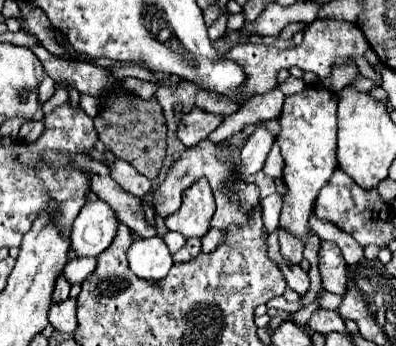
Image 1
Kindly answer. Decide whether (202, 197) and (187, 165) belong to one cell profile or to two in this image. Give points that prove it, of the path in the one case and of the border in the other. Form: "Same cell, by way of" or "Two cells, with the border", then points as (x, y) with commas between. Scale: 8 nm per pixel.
Two cells, with the border (165, 219), (168, 216), (174, 215), (179, 210), (181, 197), (185, 189), (200, 178), (207, 178), (210, 183), (217, 206), (216, 211)

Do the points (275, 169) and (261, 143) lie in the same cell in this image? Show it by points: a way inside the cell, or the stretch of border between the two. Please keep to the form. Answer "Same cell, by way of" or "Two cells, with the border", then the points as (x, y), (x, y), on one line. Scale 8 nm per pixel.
Two cells, with the border (262, 169), (264, 167), (265, 159), (268, 157), (269, 151), (272, 149), (273, 143), (275, 141)

